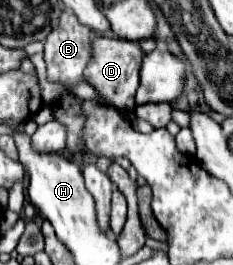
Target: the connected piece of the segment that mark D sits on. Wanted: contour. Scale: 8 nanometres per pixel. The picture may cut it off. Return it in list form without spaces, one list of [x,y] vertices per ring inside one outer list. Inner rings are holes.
[[[94,37],[92,39],[92,61],[84,69],[84,77],[98,89],[98,93],[120,109],[134,109],[134,93],[140,85],[140,67],[144,51],[138,43],[116,39],[116,37]]]

